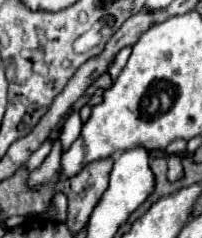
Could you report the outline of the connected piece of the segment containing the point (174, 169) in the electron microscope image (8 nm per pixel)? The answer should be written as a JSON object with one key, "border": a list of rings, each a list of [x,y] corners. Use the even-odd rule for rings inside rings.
{"border":[[[169,157],[169,171],[167,171],[167,179],[171,181],[171,183],[175,183],[175,181],[179,181],[179,179],[183,179],[183,165],[181,165],[181,159],[179,157]]]}

